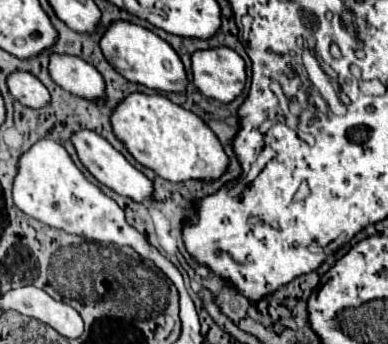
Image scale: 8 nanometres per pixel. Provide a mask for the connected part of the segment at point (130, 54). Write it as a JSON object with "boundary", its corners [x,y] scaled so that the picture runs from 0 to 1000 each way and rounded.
{"boundary":[[[317,55],[281,67],[255,119],[255,137],[265,160],[286,177],[296,206],[312,212],[338,241],[363,241],[384,259],[430,265],[430,270],[477,265],[482,253],[482,218],[461,160],[446,148],[446,137],[430,119],[420,119],[410,102],[399,102],[394,90],[363,73],[348,73]]]}

